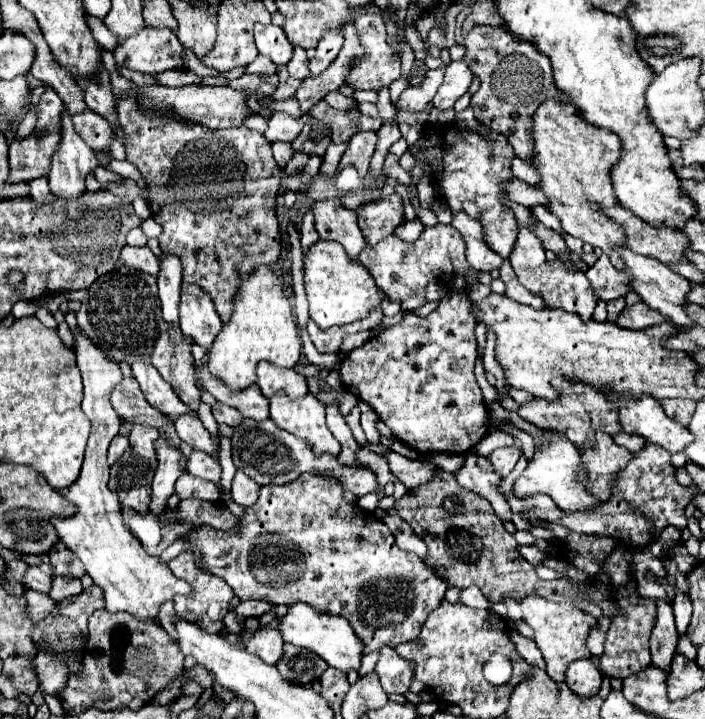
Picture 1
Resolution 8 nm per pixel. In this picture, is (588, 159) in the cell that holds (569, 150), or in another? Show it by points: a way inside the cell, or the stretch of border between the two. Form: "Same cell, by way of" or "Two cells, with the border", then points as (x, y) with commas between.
Same cell, by way of (575, 160)

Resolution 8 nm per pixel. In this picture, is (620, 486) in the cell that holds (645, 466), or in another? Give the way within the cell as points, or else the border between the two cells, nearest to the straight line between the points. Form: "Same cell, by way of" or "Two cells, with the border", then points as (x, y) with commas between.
Same cell, by way of (632, 464)

